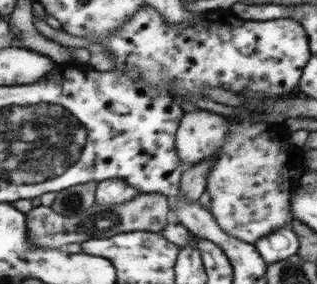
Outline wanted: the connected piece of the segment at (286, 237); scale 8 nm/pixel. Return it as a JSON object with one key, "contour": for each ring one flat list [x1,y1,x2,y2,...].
{"contour":[[286,225,266,234,254,245,261,258,267,264,273,264,298,254,300,244,298,236,291,230,289,225]]}

